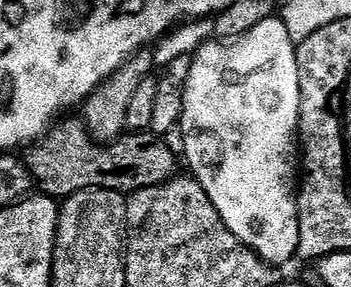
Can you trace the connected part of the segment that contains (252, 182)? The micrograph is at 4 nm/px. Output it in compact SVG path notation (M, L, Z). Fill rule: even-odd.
M274 16L263 20L263 24L255 24L251 32L232 40L207 40L192 55L188 63L189 75L183 78L185 92L185 107L181 117L179 135L185 145L185 158L189 161L188 173L197 179L197 183L207 192L211 204L219 212L223 224L227 224L229 231L247 248L251 248L264 262L274 268L281 268L284 262L298 257L299 248L299 212L297 211L297 195L295 187L299 182L299 127L301 124L301 93L299 92L299 64L297 63L297 46L292 36L287 32L285 23L280 17Z

